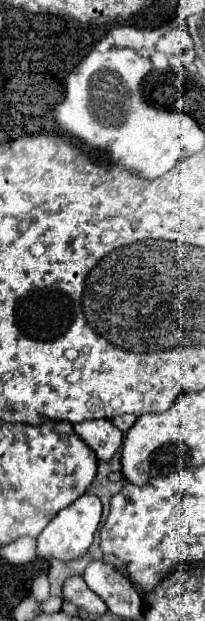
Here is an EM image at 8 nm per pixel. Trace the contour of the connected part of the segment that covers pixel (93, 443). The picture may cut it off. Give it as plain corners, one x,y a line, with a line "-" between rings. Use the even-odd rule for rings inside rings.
84,420
74,428
76,434
94,450
98,460
110,460
122,444
122,432
110,420

